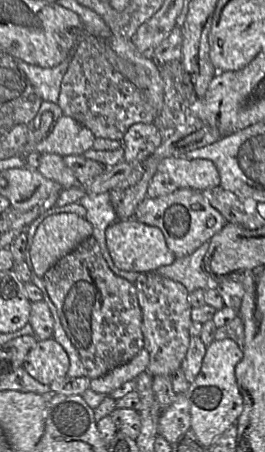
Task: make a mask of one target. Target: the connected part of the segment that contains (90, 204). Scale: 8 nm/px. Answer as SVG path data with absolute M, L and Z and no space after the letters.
M103 192L100 194L87 194L81 198L78 203L85 207L87 211L84 218L90 222L93 227L91 237L98 242L100 250L110 268L115 268L110 259L105 242L106 229L111 224L118 221L116 212L110 200L109 192Z

